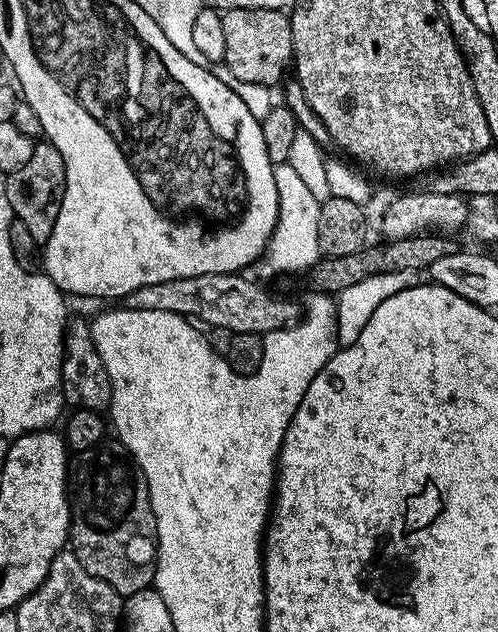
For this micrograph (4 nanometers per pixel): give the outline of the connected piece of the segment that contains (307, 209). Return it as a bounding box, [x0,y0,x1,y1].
[261,163,321,273]

